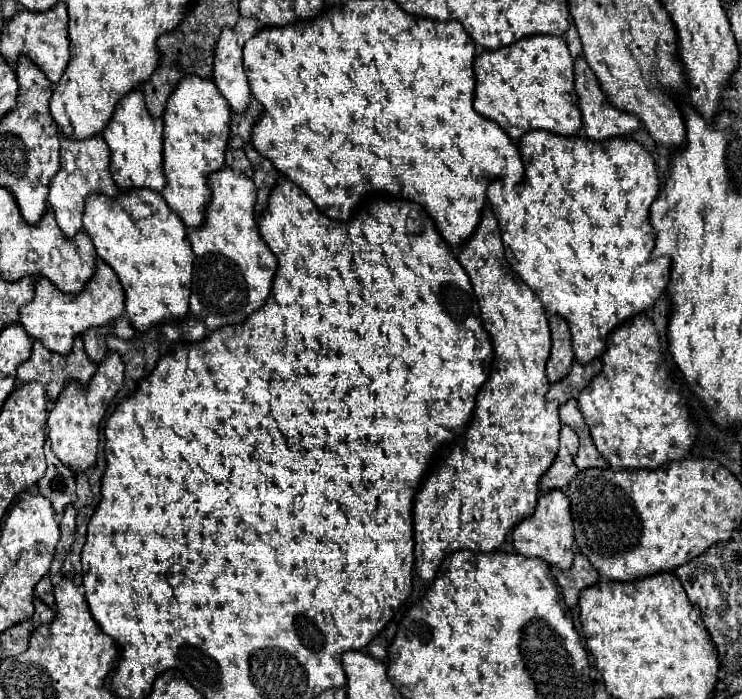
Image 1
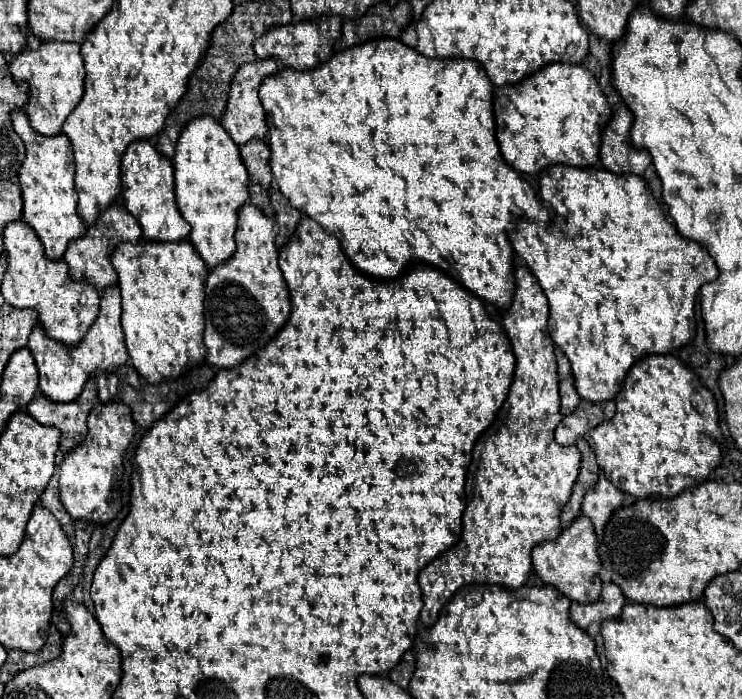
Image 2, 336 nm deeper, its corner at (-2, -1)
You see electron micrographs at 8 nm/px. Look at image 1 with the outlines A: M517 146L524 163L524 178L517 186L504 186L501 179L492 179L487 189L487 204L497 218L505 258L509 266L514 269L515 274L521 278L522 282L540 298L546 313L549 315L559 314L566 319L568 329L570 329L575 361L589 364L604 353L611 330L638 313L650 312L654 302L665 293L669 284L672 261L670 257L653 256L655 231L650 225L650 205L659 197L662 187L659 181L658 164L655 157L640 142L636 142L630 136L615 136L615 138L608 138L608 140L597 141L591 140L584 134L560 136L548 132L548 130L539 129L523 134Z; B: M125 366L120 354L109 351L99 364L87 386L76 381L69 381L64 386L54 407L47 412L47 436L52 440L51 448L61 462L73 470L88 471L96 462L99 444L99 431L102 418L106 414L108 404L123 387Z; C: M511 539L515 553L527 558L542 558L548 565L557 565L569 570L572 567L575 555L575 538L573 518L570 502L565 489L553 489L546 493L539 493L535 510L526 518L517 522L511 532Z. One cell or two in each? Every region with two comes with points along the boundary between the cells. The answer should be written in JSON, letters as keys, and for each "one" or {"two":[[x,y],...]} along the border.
{"A":"one","B":"one","C":"one"}

